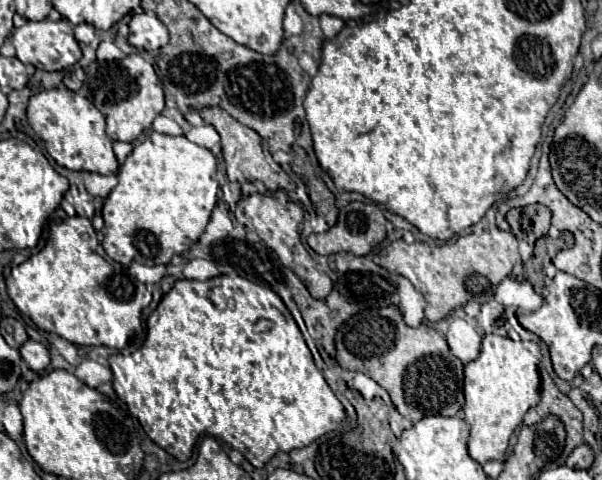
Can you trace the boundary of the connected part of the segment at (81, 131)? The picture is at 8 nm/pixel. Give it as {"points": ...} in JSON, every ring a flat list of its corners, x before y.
{"points":[[65,86,42,90,30,97,28,123,36,135,46,141,46,151,58,165,74,171,94,171,100,175,112,175,118,171,120,165,112,151,112,139,104,133,104,115,86,97]]}

